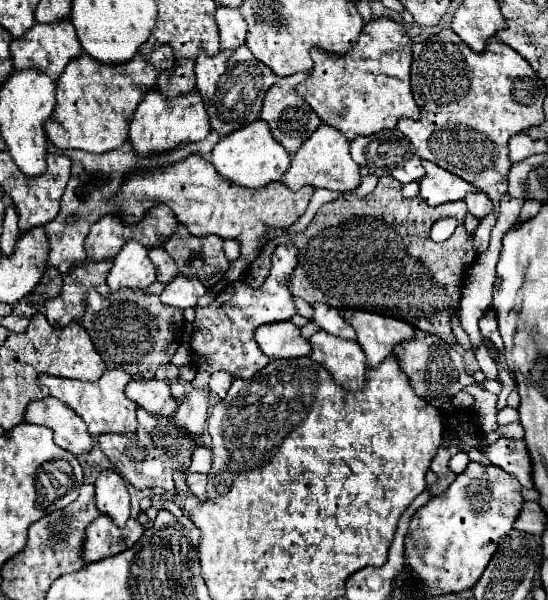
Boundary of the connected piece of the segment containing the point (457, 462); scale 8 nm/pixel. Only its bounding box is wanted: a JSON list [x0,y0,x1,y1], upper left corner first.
[449,450,469,474]

